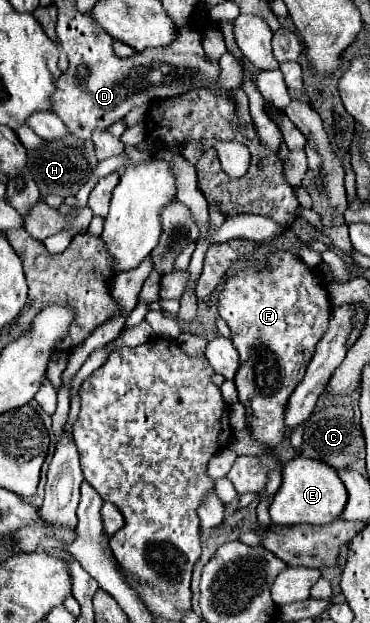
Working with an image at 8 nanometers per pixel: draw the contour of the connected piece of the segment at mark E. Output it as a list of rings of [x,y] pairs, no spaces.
[[[294,456],[282,468],[282,486],[274,494],[270,504],[270,518],[278,526],[294,526],[294,524],[330,524],[336,520],[346,506],[346,490],[344,482],[338,478],[338,470],[304,456]]]

